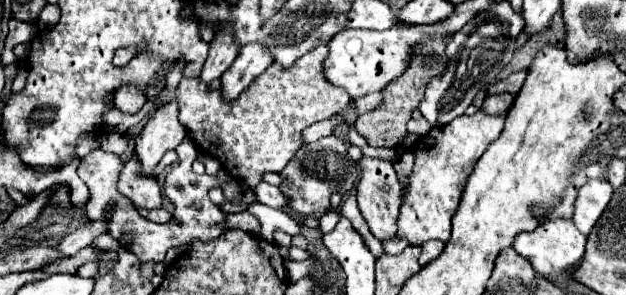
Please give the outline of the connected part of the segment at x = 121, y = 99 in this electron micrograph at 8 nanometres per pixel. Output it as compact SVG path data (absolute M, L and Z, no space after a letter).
M122 87L122 91L118 91L114 103L122 113L134 115L146 103L146 95L142 95L142 91L134 91L134 87Z

